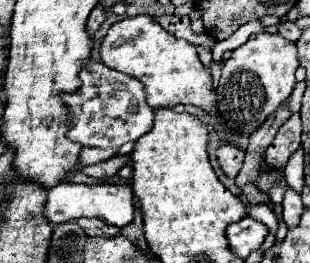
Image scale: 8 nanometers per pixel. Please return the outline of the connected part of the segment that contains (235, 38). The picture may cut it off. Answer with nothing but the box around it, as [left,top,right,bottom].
[213,20,265,62]

